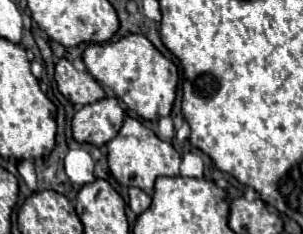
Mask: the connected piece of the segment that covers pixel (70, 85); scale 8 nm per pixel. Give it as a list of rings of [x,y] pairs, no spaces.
[[[60,59],[56,63],[54,79],[58,91],[74,105],[88,105],[106,97],[102,85],[90,73],[74,69],[74,65],[68,59]]]

